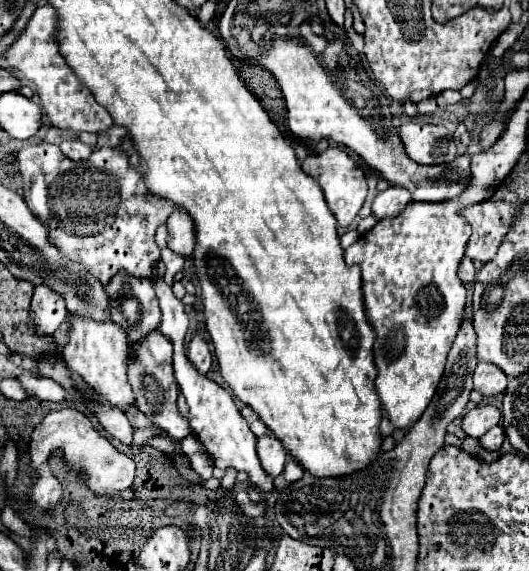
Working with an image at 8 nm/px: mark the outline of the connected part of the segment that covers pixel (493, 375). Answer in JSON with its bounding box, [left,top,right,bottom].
[474,361,508,397]

